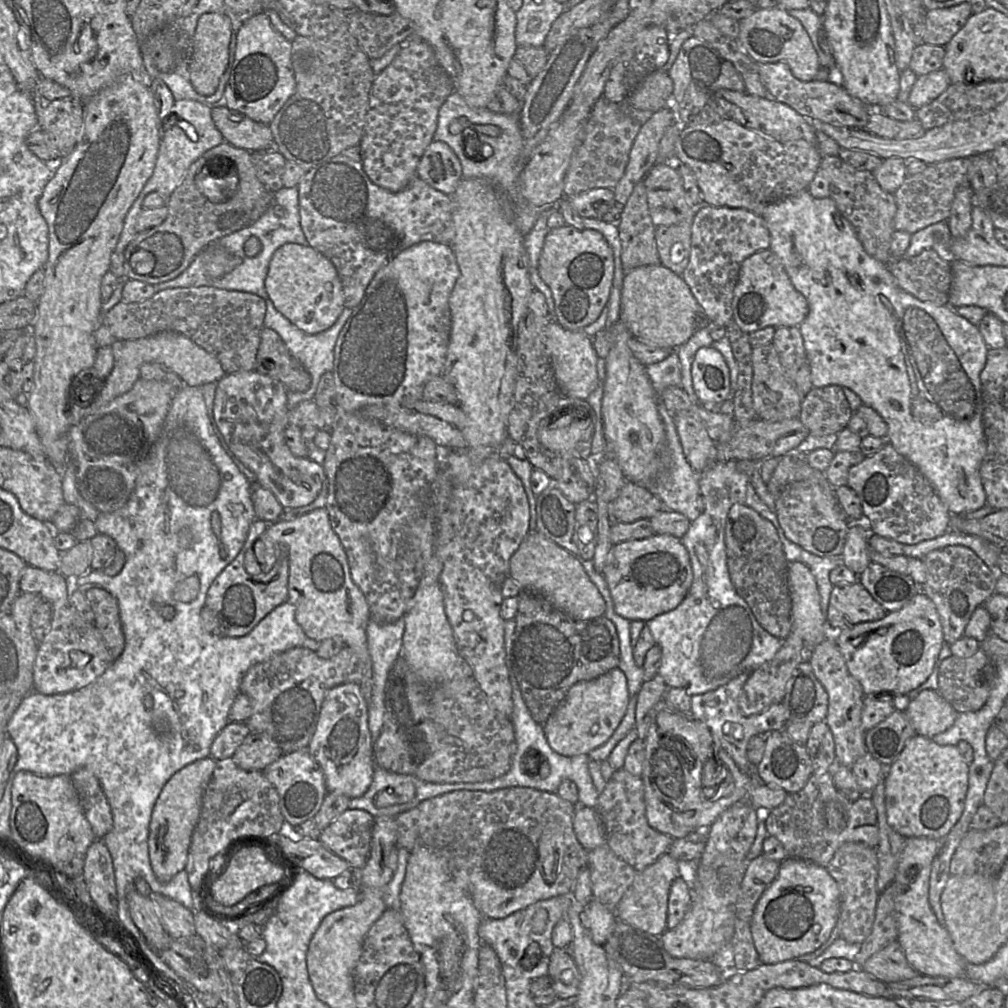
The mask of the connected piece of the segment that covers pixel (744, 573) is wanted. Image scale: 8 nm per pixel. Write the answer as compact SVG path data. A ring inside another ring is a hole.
M733 504L725 527L727 567L737 593L746 601L758 623L769 634L784 640L791 632L792 601L788 560L771 522L746 504Z

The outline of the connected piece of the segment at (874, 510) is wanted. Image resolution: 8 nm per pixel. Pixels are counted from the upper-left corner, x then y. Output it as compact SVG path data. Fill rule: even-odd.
M888 442L880 451L865 457L862 462L849 469L847 486L854 490L859 497L862 511L870 520L875 535L901 544L913 545L942 536L950 528L951 513L930 482L915 465L899 454Z

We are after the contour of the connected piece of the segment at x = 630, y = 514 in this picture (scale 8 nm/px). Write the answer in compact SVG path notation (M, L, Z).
M626 482L618 497L610 503L613 521L621 523L650 519L663 510L668 509L657 496L632 482Z

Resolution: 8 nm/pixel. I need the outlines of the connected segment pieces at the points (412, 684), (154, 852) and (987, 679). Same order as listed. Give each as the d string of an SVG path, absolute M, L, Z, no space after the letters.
M401 655L397 657L388 673L385 685L382 729L380 735L373 743L373 758L376 767L381 767L398 774L413 775L431 783L477 783L493 780L506 774L512 765L515 752L516 741L511 718L505 717L491 705L473 676L440 683L427 682L414 674Z
M212 757L196 760L177 771L164 785L153 807L148 837L151 867L161 883L185 869L191 839L199 821L202 798L216 765Z
M979 650L972 656L950 656L942 661L938 670L938 692L959 713L975 712L986 703L997 679L995 663Z

